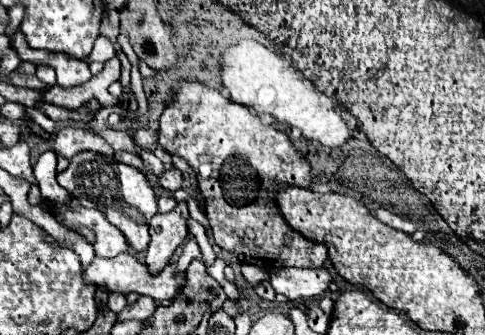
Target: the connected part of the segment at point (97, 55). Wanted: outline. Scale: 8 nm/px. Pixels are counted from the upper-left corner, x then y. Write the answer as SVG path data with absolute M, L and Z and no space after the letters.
M100 35L95 40L91 55L82 60L88 63L93 61L104 63L105 61L108 61L109 58L114 57L114 52L115 50L112 43L106 37Z

